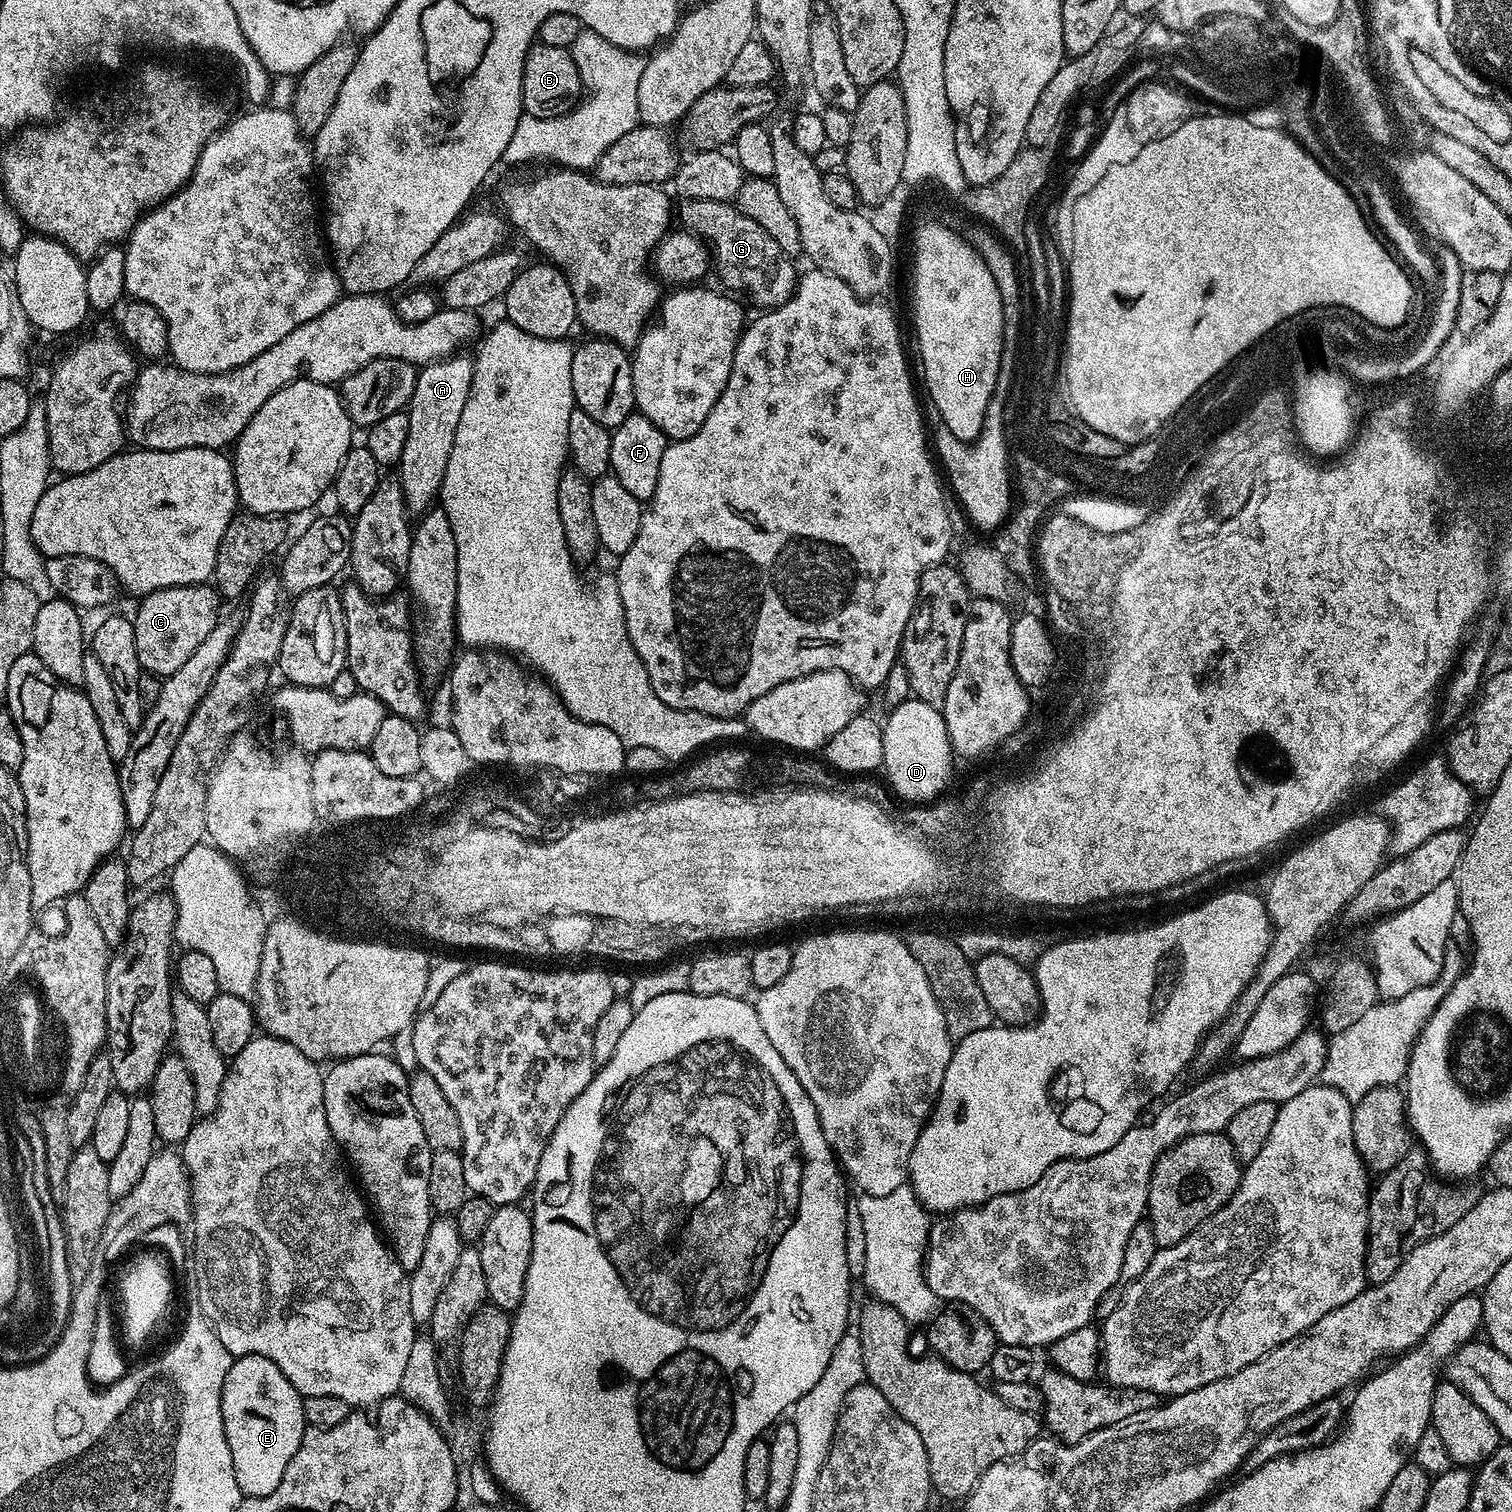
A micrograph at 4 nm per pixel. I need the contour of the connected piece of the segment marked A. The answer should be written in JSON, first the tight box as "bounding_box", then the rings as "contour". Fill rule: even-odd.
{"bounding_box":[398,355,476,514],"contour":[[[464,355],[435,360],[417,371],[414,394],[408,399],[406,409],[410,430],[406,433],[406,446],[398,465],[398,479],[409,513],[423,514],[433,507],[440,495],[442,478],[446,478],[446,462],[450,462],[450,450],[454,450],[458,418],[462,418],[476,369],[473,357]]]}

